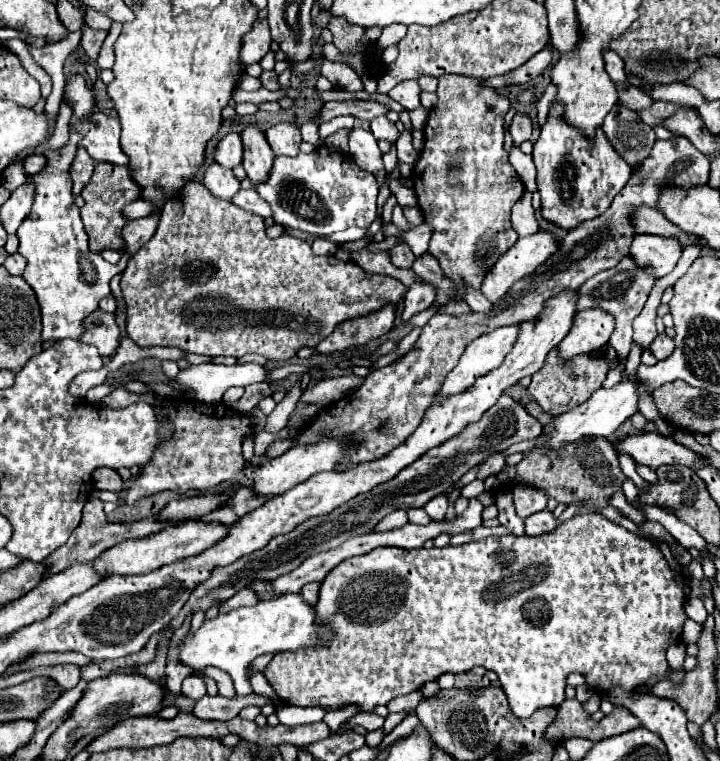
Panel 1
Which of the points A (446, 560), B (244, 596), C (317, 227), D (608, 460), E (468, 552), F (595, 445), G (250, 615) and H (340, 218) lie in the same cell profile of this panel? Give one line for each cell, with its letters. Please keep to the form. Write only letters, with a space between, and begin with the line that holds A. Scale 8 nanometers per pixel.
A E
B
C H
D F
G

